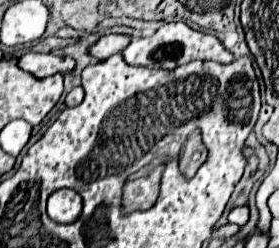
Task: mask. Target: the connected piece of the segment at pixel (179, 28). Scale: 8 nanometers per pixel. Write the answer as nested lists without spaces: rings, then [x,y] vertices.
[[[172,21],[162,25],[154,35],[150,37],[140,37],[140,39],[132,39],[132,43],[122,51],[126,63],[130,65],[146,65],[146,67],[162,67],[162,69],[176,69],[178,65],[186,65],[190,61],[218,61],[218,63],[230,63],[234,61],[234,55],[230,51],[226,51],[226,47],[222,45],[222,41],[212,35],[212,33],[204,33],[204,31],[196,31],[192,27],[188,27],[184,21]]]

